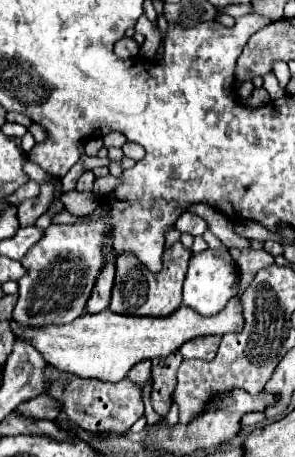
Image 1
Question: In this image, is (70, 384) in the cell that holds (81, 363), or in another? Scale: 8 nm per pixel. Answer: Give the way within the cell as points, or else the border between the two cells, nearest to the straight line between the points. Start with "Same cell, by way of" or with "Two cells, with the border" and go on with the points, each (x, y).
Two cells, with the border (48, 364), (55, 367), (59, 373), (69, 372), (82, 378), (100, 379), (109, 383), (118, 383), (126, 378)

